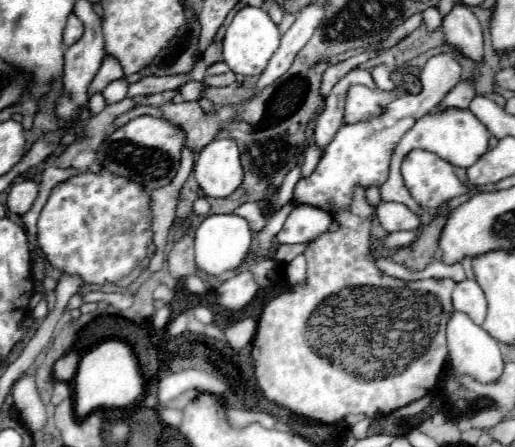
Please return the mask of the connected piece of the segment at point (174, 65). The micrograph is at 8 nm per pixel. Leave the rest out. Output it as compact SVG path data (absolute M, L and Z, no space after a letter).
M186 22L184 28L180 30L180 36L176 36L176 40L172 40L172 44L168 44L168 48L148 68L142 70L142 74L168 76L168 74L180 74L192 70L196 66L194 54L196 54L198 34L200 34L200 24Z

